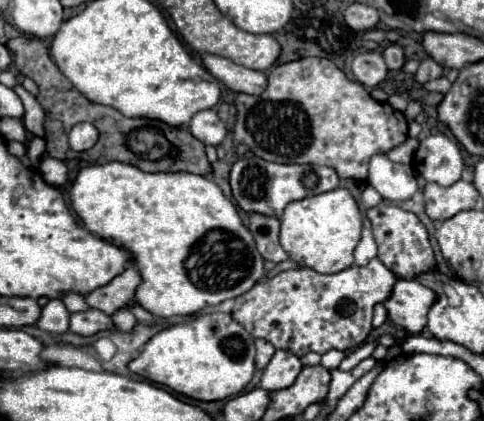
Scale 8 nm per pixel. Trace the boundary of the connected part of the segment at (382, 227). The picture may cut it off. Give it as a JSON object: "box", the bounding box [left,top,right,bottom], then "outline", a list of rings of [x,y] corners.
{"box":[366,204,438,280],"outline":[[[378,204],[376,208],[370,208],[366,216],[372,222],[372,232],[378,244],[378,260],[400,280],[414,280],[416,276],[424,272],[438,270],[438,262],[434,258],[434,250],[428,238],[428,230],[424,224],[416,218],[416,214],[406,212],[402,208],[396,208],[394,204]]]}

